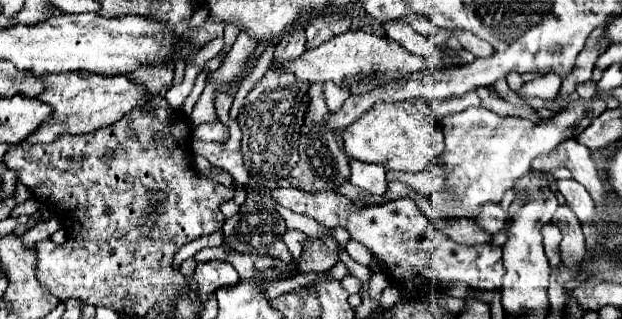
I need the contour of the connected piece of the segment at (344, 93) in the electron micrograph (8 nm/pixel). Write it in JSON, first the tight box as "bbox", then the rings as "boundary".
{"bbox":[323,81,349,111],"boundary":[[[327,81],[324,84],[323,95],[325,95],[325,103],[331,111],[339,111],[339,105],[349,97],[347,89],[341,89],[332,81]]]}

